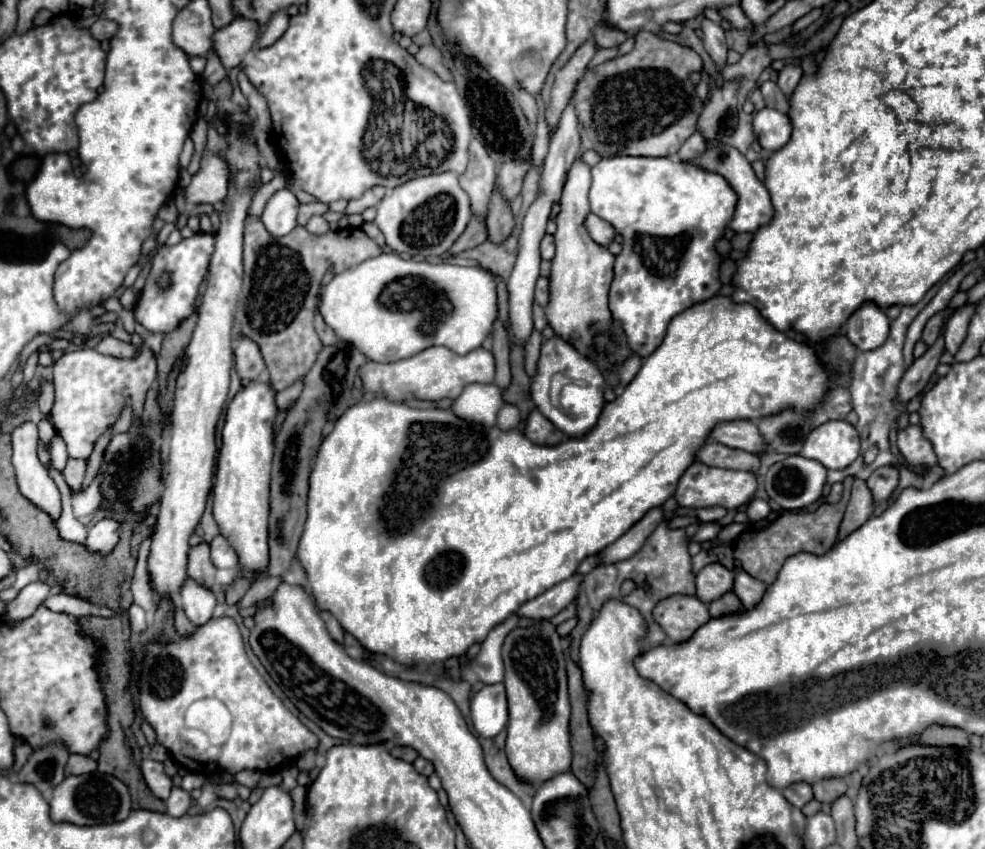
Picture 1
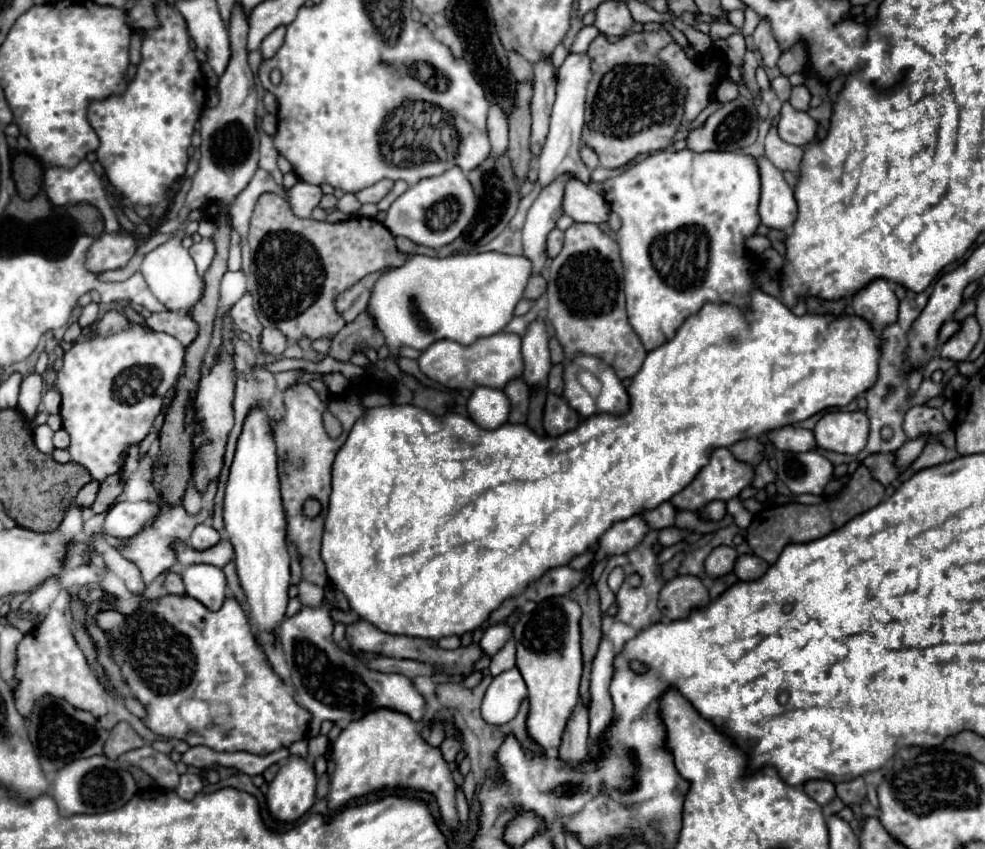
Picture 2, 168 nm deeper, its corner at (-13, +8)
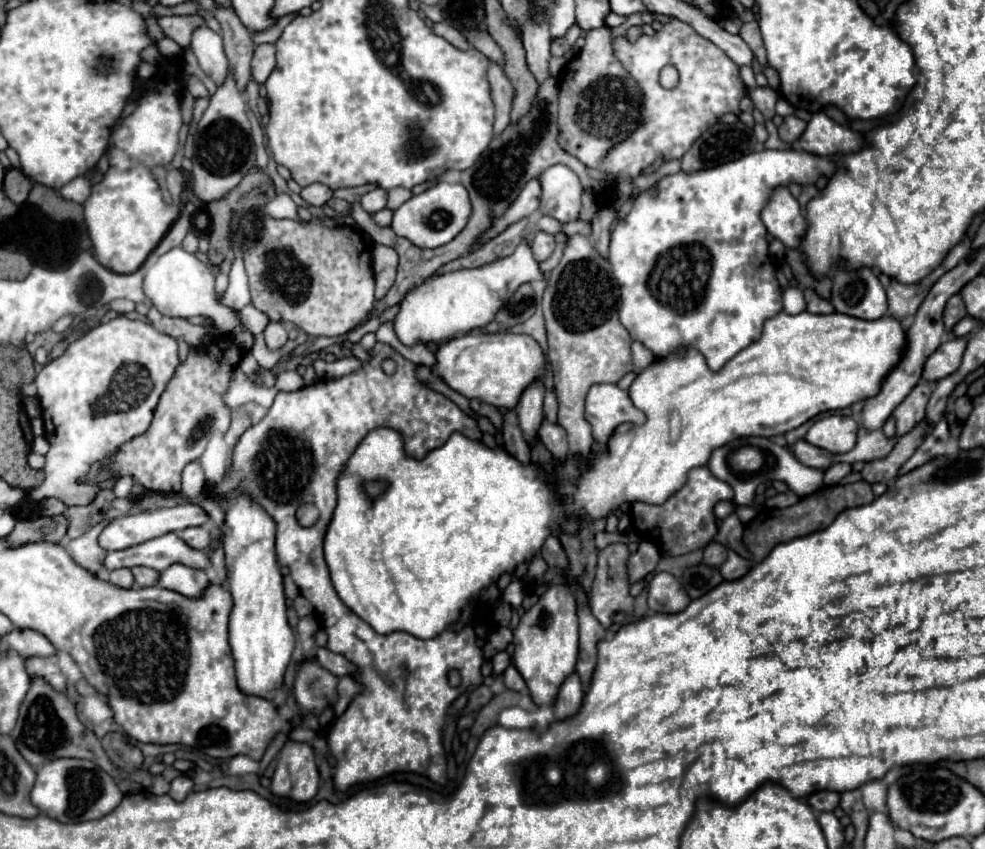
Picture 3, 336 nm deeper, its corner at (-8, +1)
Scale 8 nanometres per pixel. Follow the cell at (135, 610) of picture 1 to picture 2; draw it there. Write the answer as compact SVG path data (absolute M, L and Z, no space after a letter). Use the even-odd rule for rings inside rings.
M97 535L97 537L95 537L95 549L97 549L97 553L105 559L107 569L113 571L115 575L119 575L121 579L125 579L129 591L141 593L141 591L145 589L145 583L143 583L143 577L141 577L139 567L119 555L119 551L111 545L111 537Z

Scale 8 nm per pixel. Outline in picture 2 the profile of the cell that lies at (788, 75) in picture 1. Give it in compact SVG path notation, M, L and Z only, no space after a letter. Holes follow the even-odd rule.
M799 85L799 87L793 87L793 93L791 93L789 103L797 111L807 111L809 109L809 99L811 99L811 95L809 95L807 87L805 85Z

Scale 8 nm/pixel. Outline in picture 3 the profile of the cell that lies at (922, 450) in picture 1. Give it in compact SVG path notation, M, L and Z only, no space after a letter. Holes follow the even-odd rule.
M920 382L918 386L914 386L914 390L904 398L904 402L894 410L896 416L896 436L904 436L908 434L914 426L918 426L924 420L924 412L926 412L926 404L930 400L934 386L928 382Z

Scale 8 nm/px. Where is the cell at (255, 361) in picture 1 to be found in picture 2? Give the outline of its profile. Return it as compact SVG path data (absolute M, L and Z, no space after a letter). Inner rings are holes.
M275 327L263 329L263 335L261 335L261 349L263 349L265 353L281 355L287 347L289 347L289 341L287 341L287 337L285 337L279 329L275 329Z

